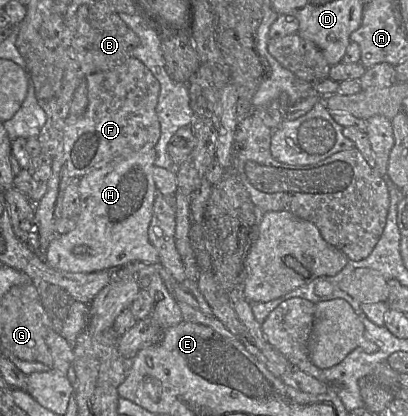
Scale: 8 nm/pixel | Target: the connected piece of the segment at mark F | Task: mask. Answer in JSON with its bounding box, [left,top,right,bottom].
[35,57,161,256]

